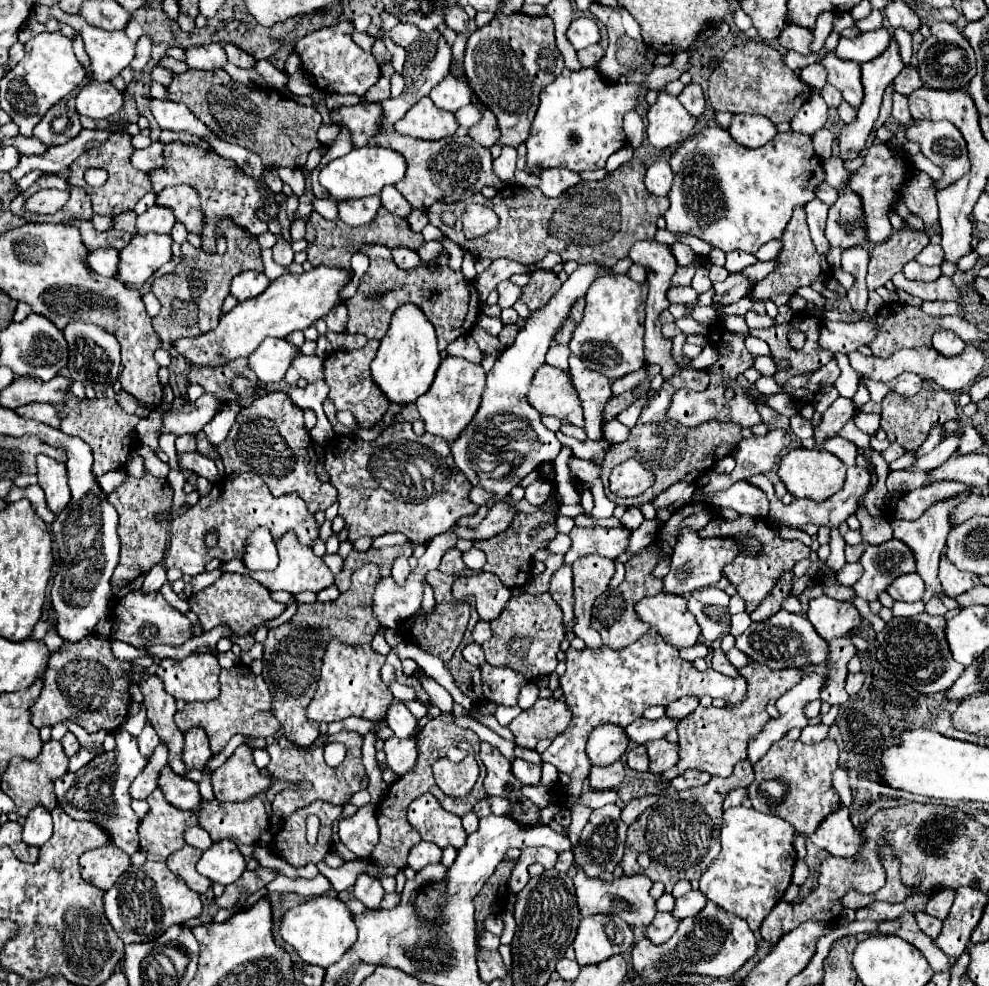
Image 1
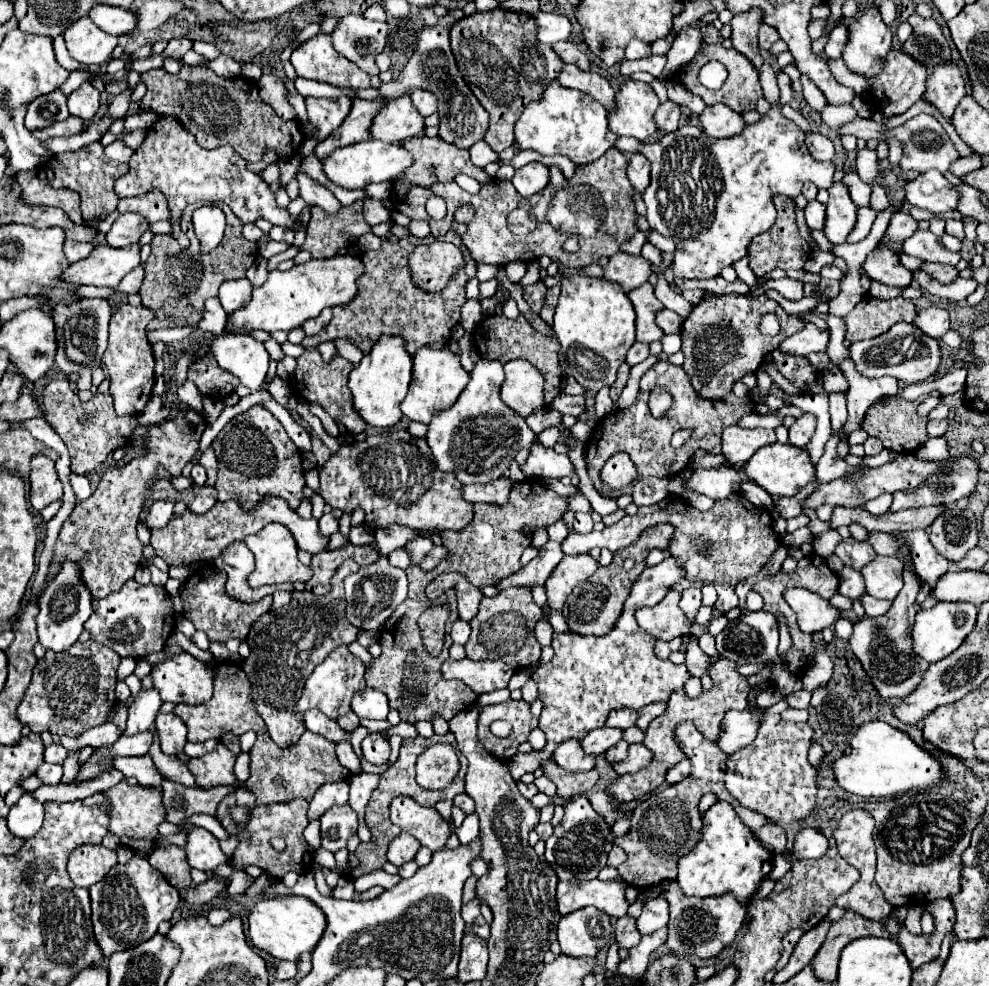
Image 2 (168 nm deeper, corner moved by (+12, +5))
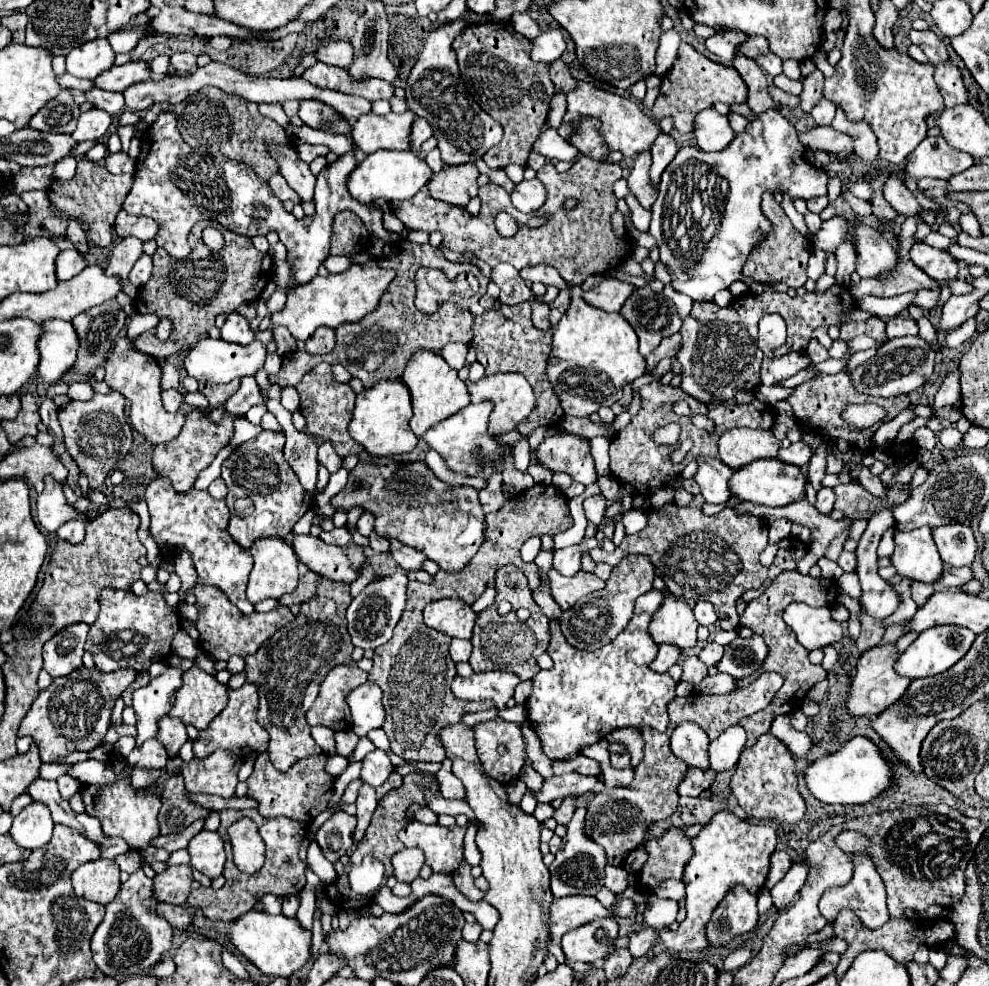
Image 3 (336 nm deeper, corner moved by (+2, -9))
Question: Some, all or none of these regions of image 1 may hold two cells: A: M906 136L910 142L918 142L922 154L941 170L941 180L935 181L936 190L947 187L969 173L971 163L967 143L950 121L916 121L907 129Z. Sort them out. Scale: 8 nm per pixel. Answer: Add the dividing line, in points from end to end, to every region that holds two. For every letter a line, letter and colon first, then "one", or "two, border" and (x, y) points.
A: one

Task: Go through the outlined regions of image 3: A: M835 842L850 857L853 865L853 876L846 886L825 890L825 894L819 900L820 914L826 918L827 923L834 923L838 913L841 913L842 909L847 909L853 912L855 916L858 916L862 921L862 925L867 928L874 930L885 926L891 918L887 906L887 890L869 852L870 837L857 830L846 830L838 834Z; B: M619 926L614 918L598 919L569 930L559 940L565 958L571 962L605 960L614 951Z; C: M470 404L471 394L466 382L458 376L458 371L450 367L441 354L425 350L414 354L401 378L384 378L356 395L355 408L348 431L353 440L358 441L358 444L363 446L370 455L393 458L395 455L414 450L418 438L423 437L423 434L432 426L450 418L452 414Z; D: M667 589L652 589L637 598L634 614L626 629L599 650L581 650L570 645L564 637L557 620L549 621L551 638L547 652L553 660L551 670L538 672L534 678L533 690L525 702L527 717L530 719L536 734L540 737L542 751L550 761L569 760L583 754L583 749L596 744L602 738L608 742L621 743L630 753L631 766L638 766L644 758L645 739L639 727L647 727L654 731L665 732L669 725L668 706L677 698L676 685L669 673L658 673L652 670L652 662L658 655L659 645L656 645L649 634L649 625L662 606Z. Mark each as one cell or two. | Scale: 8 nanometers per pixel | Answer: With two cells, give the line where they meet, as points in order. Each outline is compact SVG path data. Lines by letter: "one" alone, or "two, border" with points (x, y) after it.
A: one
B: one
C: two, border (401, 378), (408, 387), (411, 398), (412, 414), (408, 425), (418, 437)
D: two, border (637, 728), (635, 726), (619, 727), (613, 729), (604, 737)

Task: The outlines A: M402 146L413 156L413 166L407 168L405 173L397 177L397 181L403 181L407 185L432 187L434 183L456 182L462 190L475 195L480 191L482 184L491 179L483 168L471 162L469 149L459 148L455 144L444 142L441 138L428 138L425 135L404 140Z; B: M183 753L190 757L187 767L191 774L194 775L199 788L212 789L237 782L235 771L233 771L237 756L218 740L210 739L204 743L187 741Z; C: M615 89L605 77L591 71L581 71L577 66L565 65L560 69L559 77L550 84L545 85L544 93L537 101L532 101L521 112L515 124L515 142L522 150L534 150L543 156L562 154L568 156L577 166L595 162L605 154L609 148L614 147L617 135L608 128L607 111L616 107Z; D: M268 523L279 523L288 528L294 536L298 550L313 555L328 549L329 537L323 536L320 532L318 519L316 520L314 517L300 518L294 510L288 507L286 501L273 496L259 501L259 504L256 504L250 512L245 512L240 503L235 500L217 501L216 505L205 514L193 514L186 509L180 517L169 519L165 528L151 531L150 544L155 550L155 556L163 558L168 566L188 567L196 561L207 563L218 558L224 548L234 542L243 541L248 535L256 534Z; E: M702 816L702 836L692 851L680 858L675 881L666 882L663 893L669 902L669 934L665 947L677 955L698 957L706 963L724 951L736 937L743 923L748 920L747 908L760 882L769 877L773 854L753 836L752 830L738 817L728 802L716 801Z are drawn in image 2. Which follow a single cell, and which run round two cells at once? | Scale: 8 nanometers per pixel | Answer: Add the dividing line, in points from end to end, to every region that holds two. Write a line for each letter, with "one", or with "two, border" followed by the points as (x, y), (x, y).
A: two, border (452, 180), (459, 173), (463, 172), (470, 175), (480, 185)
B: two, border (219, 743), (208, 753), (190, 758)
C: two, border (555, 80), (562, 86), (584, 91), (607, 110)
D: one
E: two, border (676, 880), (679, 888), (688, 896), (703, 897), (729, 891), (741, 902), (747, 903)

